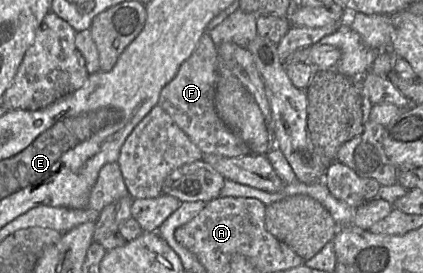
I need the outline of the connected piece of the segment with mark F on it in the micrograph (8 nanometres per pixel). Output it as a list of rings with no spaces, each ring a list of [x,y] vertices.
[[[204,33],[191,56],[179,67],[175,77],[159,94],[160,106],[203,153],[223,157],[240,157],[250,154],[242,139],[219,118],[214,105],[219,57],[208,33]]]

